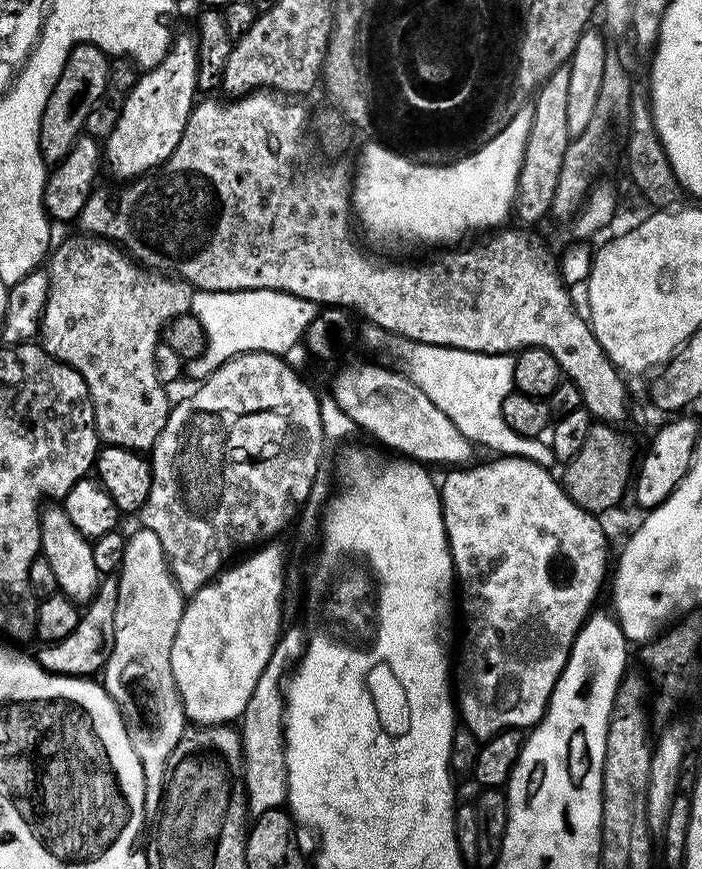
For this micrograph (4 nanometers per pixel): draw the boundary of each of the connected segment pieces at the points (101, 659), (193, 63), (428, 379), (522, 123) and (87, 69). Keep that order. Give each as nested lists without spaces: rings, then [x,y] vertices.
[[[101,579],[100,588],[81,611],[78,626],[53,644],[40,644],[34,658],[48,672],[56,676],[82,676],[92,678],[108,665],[110,654],[114,650],[114,610],[118,606],[118,579]]]
[[[177,35],[166,58],[162,58],[158,66],[147,69],[137,79],[122,106],[122,114],[118,114],[118,126],[110,130],[102,144],[103,163],[112,164],[117,181],[127,182],[143,176],[159,168],[167,162],[170,154],[174,154],[198,96],[197,70],[195,35]]]
[[[365,321],[358,330],[358,344],[368,352],[388,352],[404,360],[406,375],[444,412],[460,432],[477,445],[484,445],[497,455],[520,456],[549,470],[558,461],[551,445],[543,439],[526,439],[505,423],[501,416],[502,402],[514,390],[514,360],[509,353],[486,355],[484,352],[458,350],[457,347],[434,346],[394,335],[372,321]]]
[[[521,107],[508,129],[480,155],[443,170],[415,168],[378,147],[370,147],[358,159],[360,170],[357,174],[355,171],[350,184],[350,199],[359,227],[361,224],[376,240],[384,236],[388,244],[395,240],[400,244],[448,244],[462,239],[467,232],[507,225],[504,223],[508,215],[511,217],[514,212],[531,121],[531,107]]]
[[[78,44],[66,58],[66,66],[62,66],[62,74],[46,102],[46,110],[42,110],[42,122],[38,130],[38,146],[45,165],[55,166],[70,154],[70,146],[84,132],[86,114],[94,110],[94,106],[102,98],[108,81],[108,65],[110,57],[96,44]]]

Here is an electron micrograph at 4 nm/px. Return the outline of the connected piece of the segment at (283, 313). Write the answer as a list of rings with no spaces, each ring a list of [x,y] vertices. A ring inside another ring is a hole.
[[[269,288],[258,291],[195,291],[191,300],[192,315],[202,323],[207,336],[203,354],[198,359],[187,361],[186,374],[202,382],[218,366],[226,363],[230,358],[248,352],[266,352],[276,355],[287,355],[296,344],[303,339],[306,326],[310,324],[320,311],[319,305],[308,299],[300,299],[289,292],[274,291]]]

